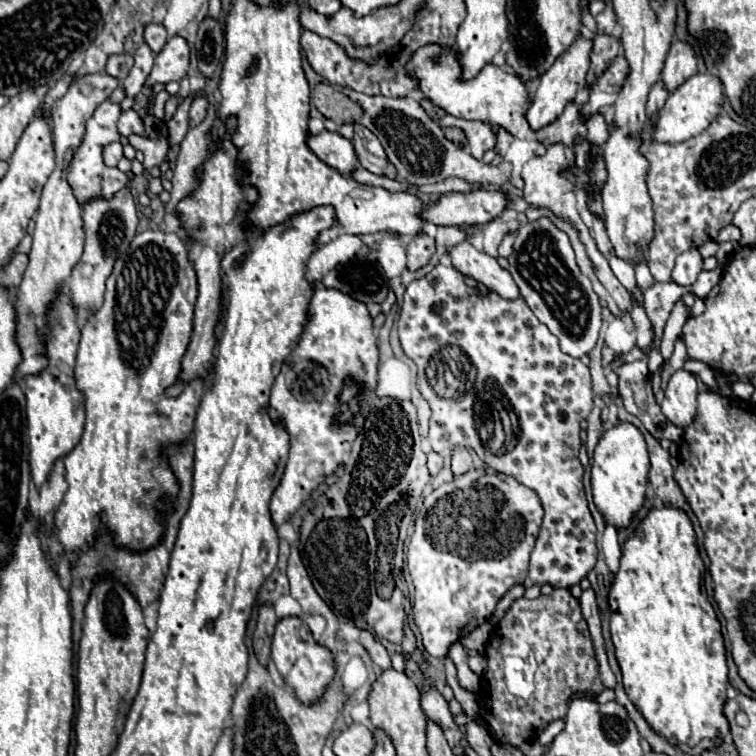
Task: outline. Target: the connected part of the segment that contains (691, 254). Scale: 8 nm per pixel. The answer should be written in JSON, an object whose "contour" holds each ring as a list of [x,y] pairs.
{"contour":[[[690,249],[690,251],[684,251],[676,259],[676,267],[674,267],[672,279],[674,279],[676,285],[692,287],[700,271],[702,271],[702,255],[698,253],[698,249]]]}

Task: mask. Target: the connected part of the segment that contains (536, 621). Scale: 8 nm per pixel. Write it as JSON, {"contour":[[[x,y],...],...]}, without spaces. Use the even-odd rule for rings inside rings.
{"contour":[[[554,589],[550,595],[540,595],[538,599],[516,599],[494,633],[488,655],[488,669],[482,675],[478,693],[484,721],[496,741],[520,747],[524,741],[536,739],[544,727],[548,727],[548,723],[564,719],[570,697],[574,693],[598,695],[602,691],[604,685],[600,681],[588,625],[582,617],[578,601],[570,595],[570,591]],[[530,649],[534,649],[534,657],[538,661],[534,675],[536,689],[530,699],[522,699],[508,691],[502,669],[508,655],[528,653]]]}

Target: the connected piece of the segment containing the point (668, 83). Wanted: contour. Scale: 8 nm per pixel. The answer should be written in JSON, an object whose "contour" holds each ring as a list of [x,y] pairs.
{"contour":[[[674,41],[670,45],[664,69],[662,69],[662,83],[664,87],[674,93],[688,77],[696,73],[696,57],[690,45],[682,41]]]}

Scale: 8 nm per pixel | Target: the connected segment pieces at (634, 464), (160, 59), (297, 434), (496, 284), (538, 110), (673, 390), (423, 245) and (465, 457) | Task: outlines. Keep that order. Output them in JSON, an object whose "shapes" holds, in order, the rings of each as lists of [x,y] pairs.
{"shapes":[[[[618,423],[608,429],[600,443],[594,449],[592,463],[592,495],[596,509],[604,515],[606,523],[618,527],[628,527],[632,523],[634,513],[638,513],[644,505],[646,485],[648,485],[648,449],[644,445],[642,433],[632,423]]],[[[170,37],[166,47],[156,55],[154,67],[146,79],[146,85],[180,81],[188,75],[190,67],[190,47],[184,37]]],[[[316,287],[310,321],[288,363],[292,371],[282,371],[276,377],[270,395],[270,415],[282,419],[290,433],[290,457],[270,501],[276,527],[286,523],[312,491],[344,463],[344,455],[352,449],[376,401],[378,345],[368,307],[338,289]]],[[[460,243],[450,249],[450,257],[454,267],[480,283],[484,283],[490,291],[498,293],[504,299],[518,299],[518,285],[512,281],[512,275],[498,265],[498,261],[484,251],[478,251],[470,243]]],[[[580,35],[576,43],[556,59],[550,71],[542,75],[540,85],[532,97],[532,105],[528,107],[528,113],[526,113],[526,121],[532,131],[542,129],[544,125],[550,125],[552,121],[556,121],[560,113],[564,111],[564,107],[568,105],[568,101],[574,101],[576,93],[586,85],[586,73],[590,67],[590,51],[592,51],[592,39],[584,39]]],[[[678,369],[666,387],[662,401],[664,417],[676,427],[688,427],[696,419],[696,377],[684,369]]],[[[426,233],[422,235],[416,235],[410,245],[408,245],[408,269],[410,271],[416,271],[424,265],[428,265],[430,257],[434,255],[434,239],[428,237]]],[[[456,447],[452,453],[452,471],[454,475],[462,475],[472,467],[472,457],[470,451],[464,447]]]]}

